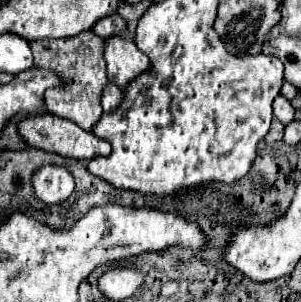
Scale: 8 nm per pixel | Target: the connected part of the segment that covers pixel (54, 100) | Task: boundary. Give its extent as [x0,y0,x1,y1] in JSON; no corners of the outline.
[30,32,108,130]

